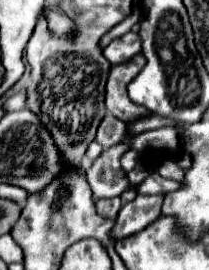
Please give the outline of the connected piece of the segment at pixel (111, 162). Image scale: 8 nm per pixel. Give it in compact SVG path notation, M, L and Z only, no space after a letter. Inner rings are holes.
M118 143L104 149L100 157L92 163L92 167L86 171L86 179L92 187L94 201L102 197L120 197L126 189L130 189L126 171L120 165L120 157L128 149L130 147L126 143Z

